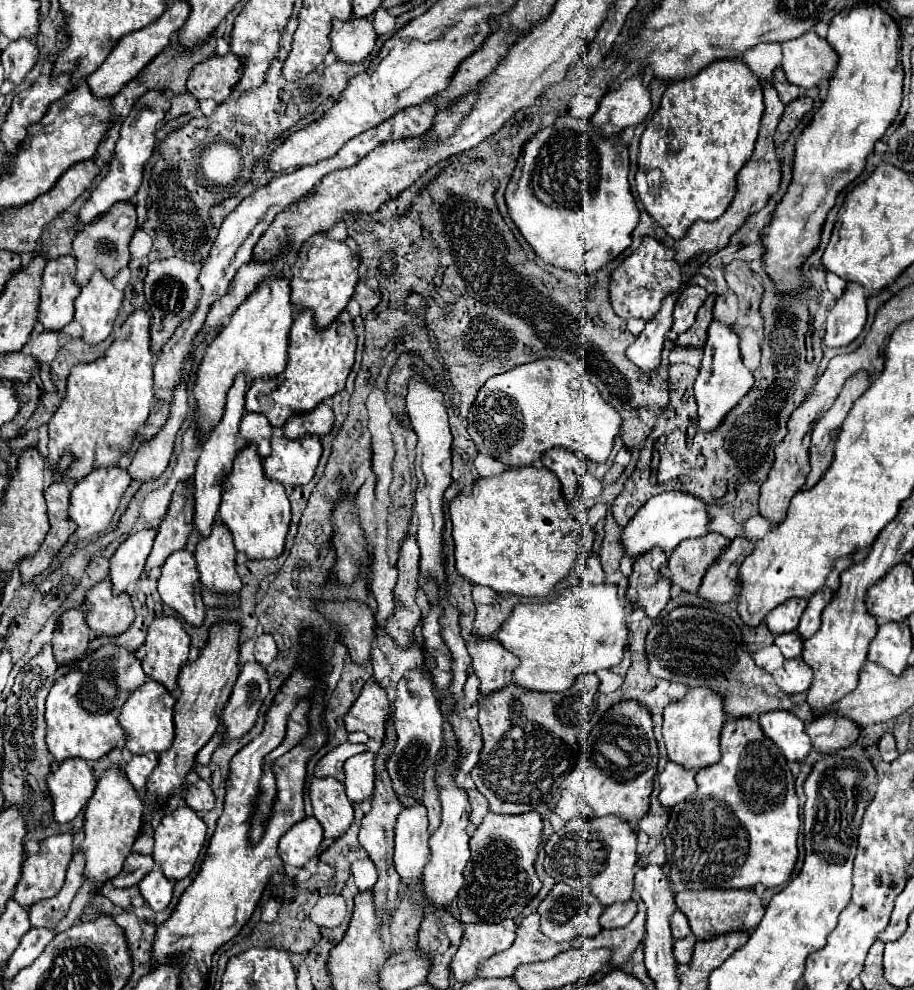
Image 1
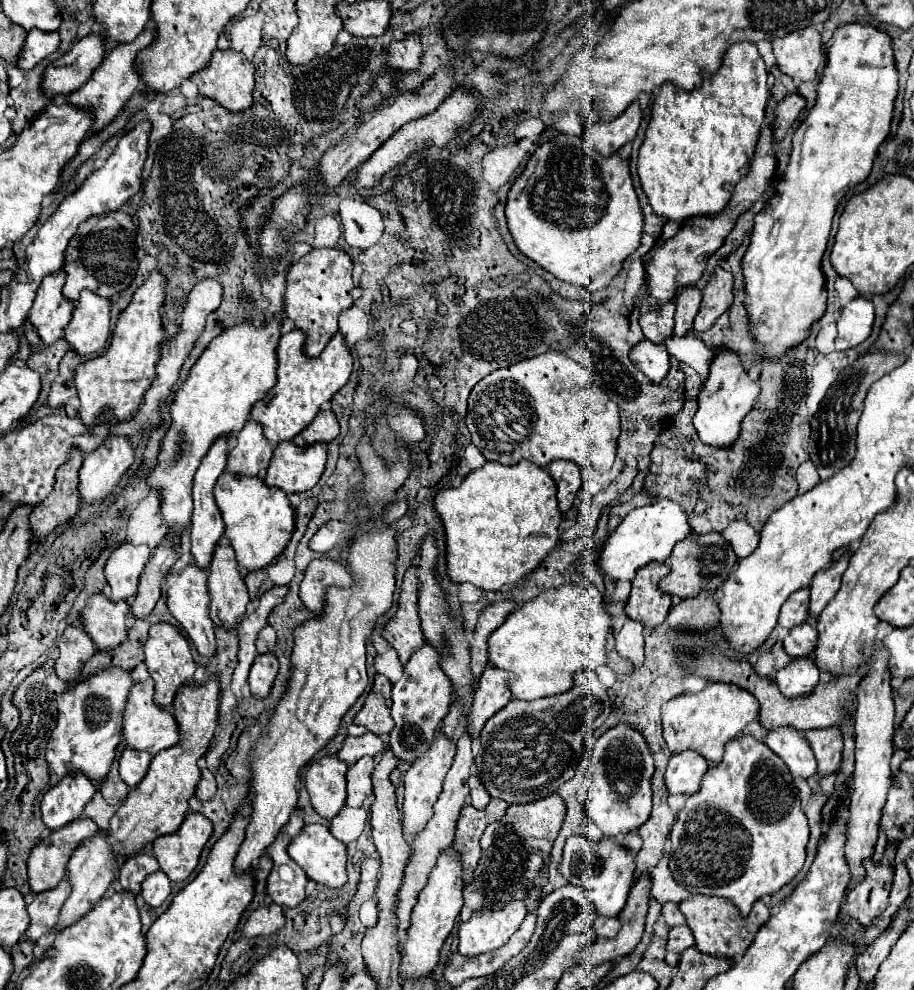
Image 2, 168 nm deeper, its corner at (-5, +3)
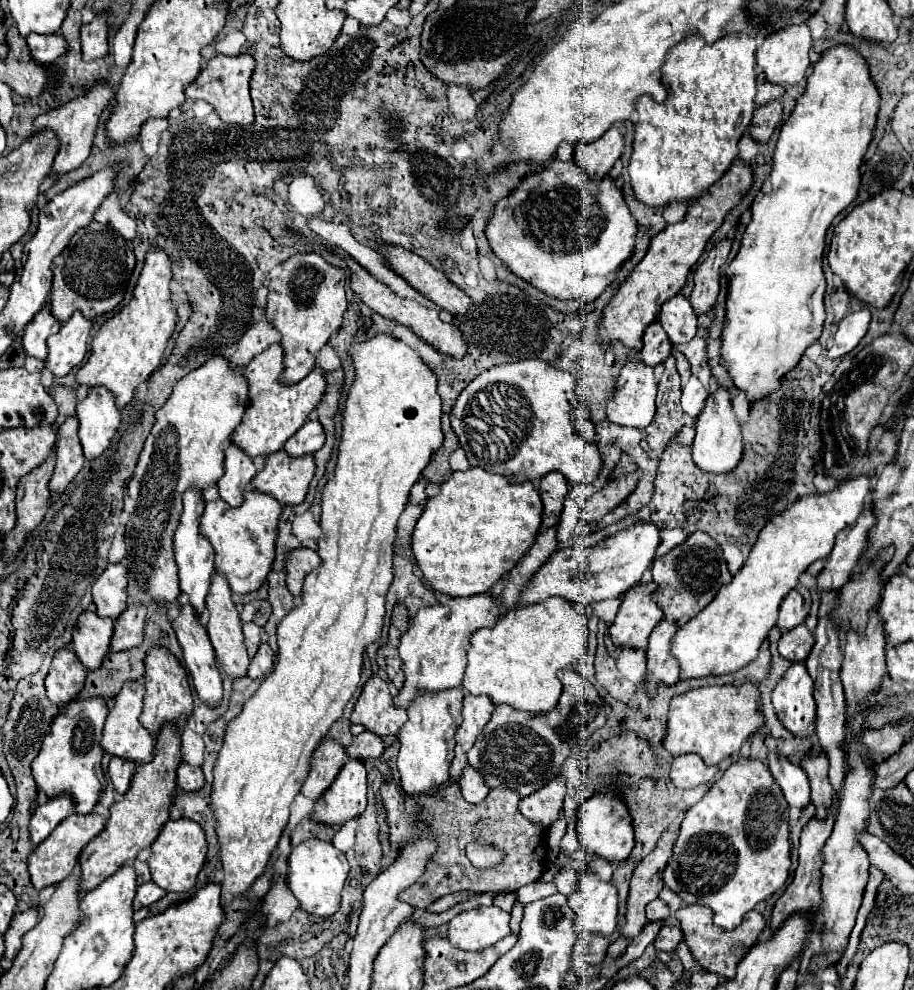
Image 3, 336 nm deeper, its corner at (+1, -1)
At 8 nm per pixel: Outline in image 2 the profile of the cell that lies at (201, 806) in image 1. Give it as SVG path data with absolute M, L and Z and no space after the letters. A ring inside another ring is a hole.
M206 768L206 770L202 770L202 778L196 786L196 798L204 802L204 800L212 798L214 794L216 794L216 780L214 780L212 772Z

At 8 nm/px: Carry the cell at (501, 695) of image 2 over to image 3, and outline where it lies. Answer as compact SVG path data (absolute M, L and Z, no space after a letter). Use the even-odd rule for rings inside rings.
M464 696L464 706L462 706L462 716L464 722L460 724L460 728L456 730L456 756L452 760L450 766L450 776L454 780L460 778L464 766L466 766L466 752L474 746L476 736L482 732L482 728L486 726L486 722L490 720L492 712L494 712L494 702L492 698L486 696Z

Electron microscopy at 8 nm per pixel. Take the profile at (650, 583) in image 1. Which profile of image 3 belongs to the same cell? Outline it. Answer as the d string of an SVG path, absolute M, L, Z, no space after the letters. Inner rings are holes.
M654 582L636 584L622 594L622 604L616 620L610 626L610 636L616 646L632 646L646 650L648 636L664 618L660 606L652 600Z

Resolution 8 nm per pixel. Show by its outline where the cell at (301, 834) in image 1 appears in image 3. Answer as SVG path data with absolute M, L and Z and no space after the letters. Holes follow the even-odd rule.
M310 838L294 846L288 858L288 882L290 890L300 902L300 908L316 916L332 916L340 906L340 890L348 876L348 868L350 866L346 854L334 848L330 842L324 842L320 838Z

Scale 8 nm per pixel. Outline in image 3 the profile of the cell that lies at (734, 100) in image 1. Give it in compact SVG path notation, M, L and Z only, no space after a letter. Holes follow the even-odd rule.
M726 34L714 44L690 36L682 40L678 48L670 50L662 70L668 98L662 104L654 102L652 96L638 98L634 152L628 166L636 198L652 208L666 208L670 202L692 202L708 194L738 156L738 142L748 130L754 114L756 42L746 34Z

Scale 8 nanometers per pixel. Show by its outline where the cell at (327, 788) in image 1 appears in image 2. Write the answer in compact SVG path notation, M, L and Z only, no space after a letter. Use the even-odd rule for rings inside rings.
M336 754L312 762L306 770L306 790L314 810L324 818L334 818L346 802L348 764Z

